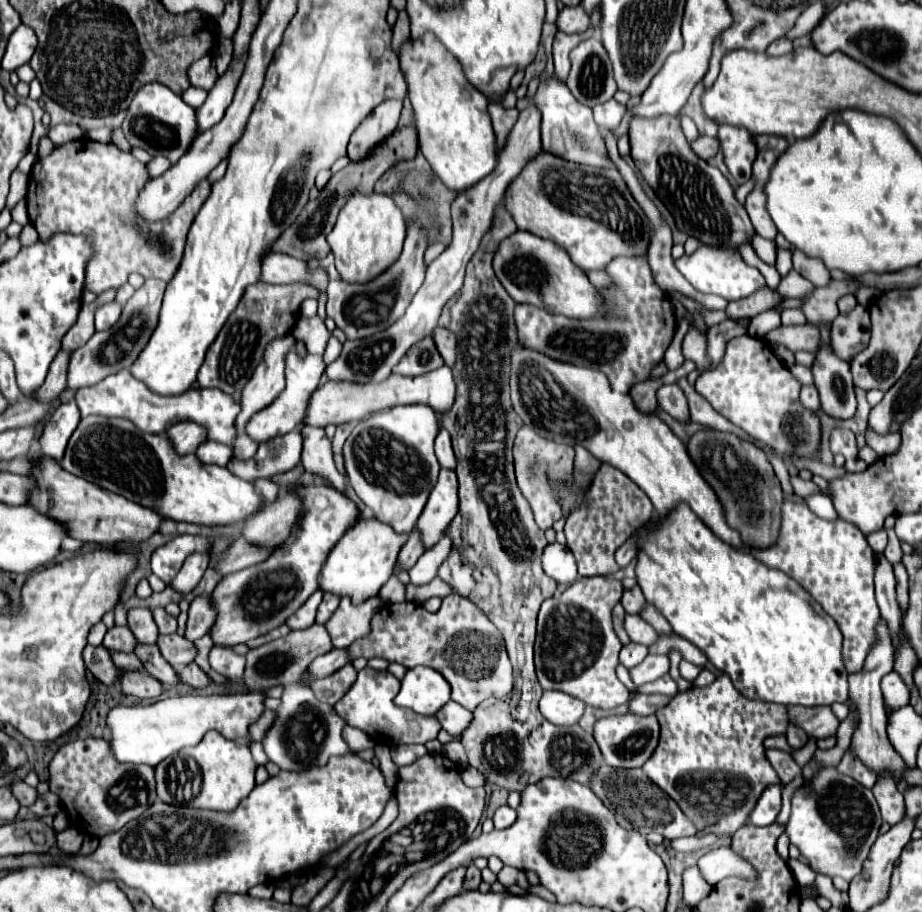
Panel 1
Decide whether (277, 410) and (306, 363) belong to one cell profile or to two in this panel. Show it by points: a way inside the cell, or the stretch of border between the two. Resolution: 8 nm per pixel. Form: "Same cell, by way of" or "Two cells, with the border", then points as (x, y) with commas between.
Same cell, by way of (295, 388)

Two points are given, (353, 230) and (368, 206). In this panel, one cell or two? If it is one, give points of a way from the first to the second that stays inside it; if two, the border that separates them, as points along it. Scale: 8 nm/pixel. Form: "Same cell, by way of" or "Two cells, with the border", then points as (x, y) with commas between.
Same cell, by way of (356, 217)

